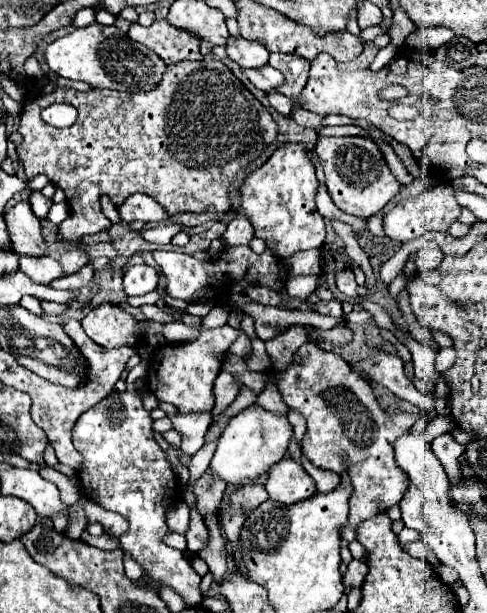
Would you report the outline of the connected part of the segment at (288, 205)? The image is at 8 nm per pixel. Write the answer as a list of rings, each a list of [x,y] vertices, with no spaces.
[[[301,143],[281,145],[265,165],[253,171],[241,185],[241,211],[249,217],[255,227],[255,237],[265,239],[279,257],[287,259],[297,251],[321,247],[325,241],[325,221],[317,213],[315,167]]]

